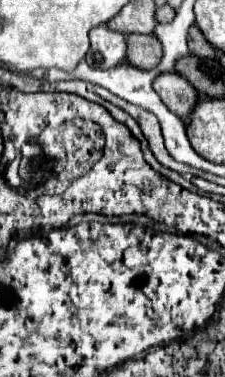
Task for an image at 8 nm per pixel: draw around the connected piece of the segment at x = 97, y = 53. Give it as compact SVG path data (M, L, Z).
M105 24L95 26L89 34L91 48L87 52L87 64L93 68L111 68L125 62L125 36L121 32L109 30Z

